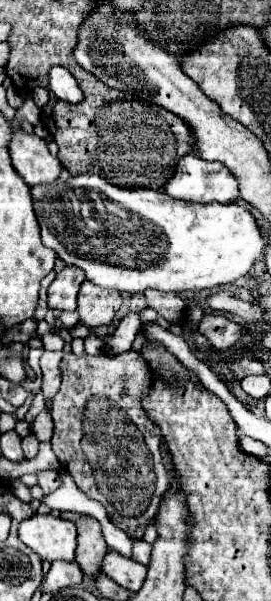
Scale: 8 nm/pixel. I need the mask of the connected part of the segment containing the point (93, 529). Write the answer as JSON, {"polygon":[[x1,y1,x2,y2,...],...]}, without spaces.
{"polygon":[[61,513,63,519,69,519,77,525,77,551,75,561,81,565,87,577,93,577,101,571,101,559,107,553,107,543,101,533,101,525,95,517,79,513]]}

